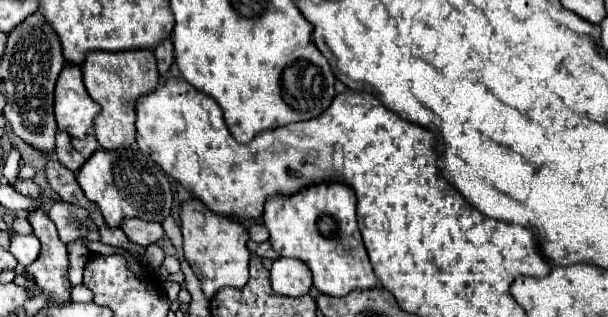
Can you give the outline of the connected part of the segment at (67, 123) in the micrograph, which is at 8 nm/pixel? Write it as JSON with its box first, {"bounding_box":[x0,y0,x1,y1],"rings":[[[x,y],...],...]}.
{"bounding_box":[55,64,99,138],"rings":[[[67,64],[55,86],[55,120],[59,130],[71,138],[83,138],[93,132],[93,120],[99,110],[83,86],[81,68]]]}

